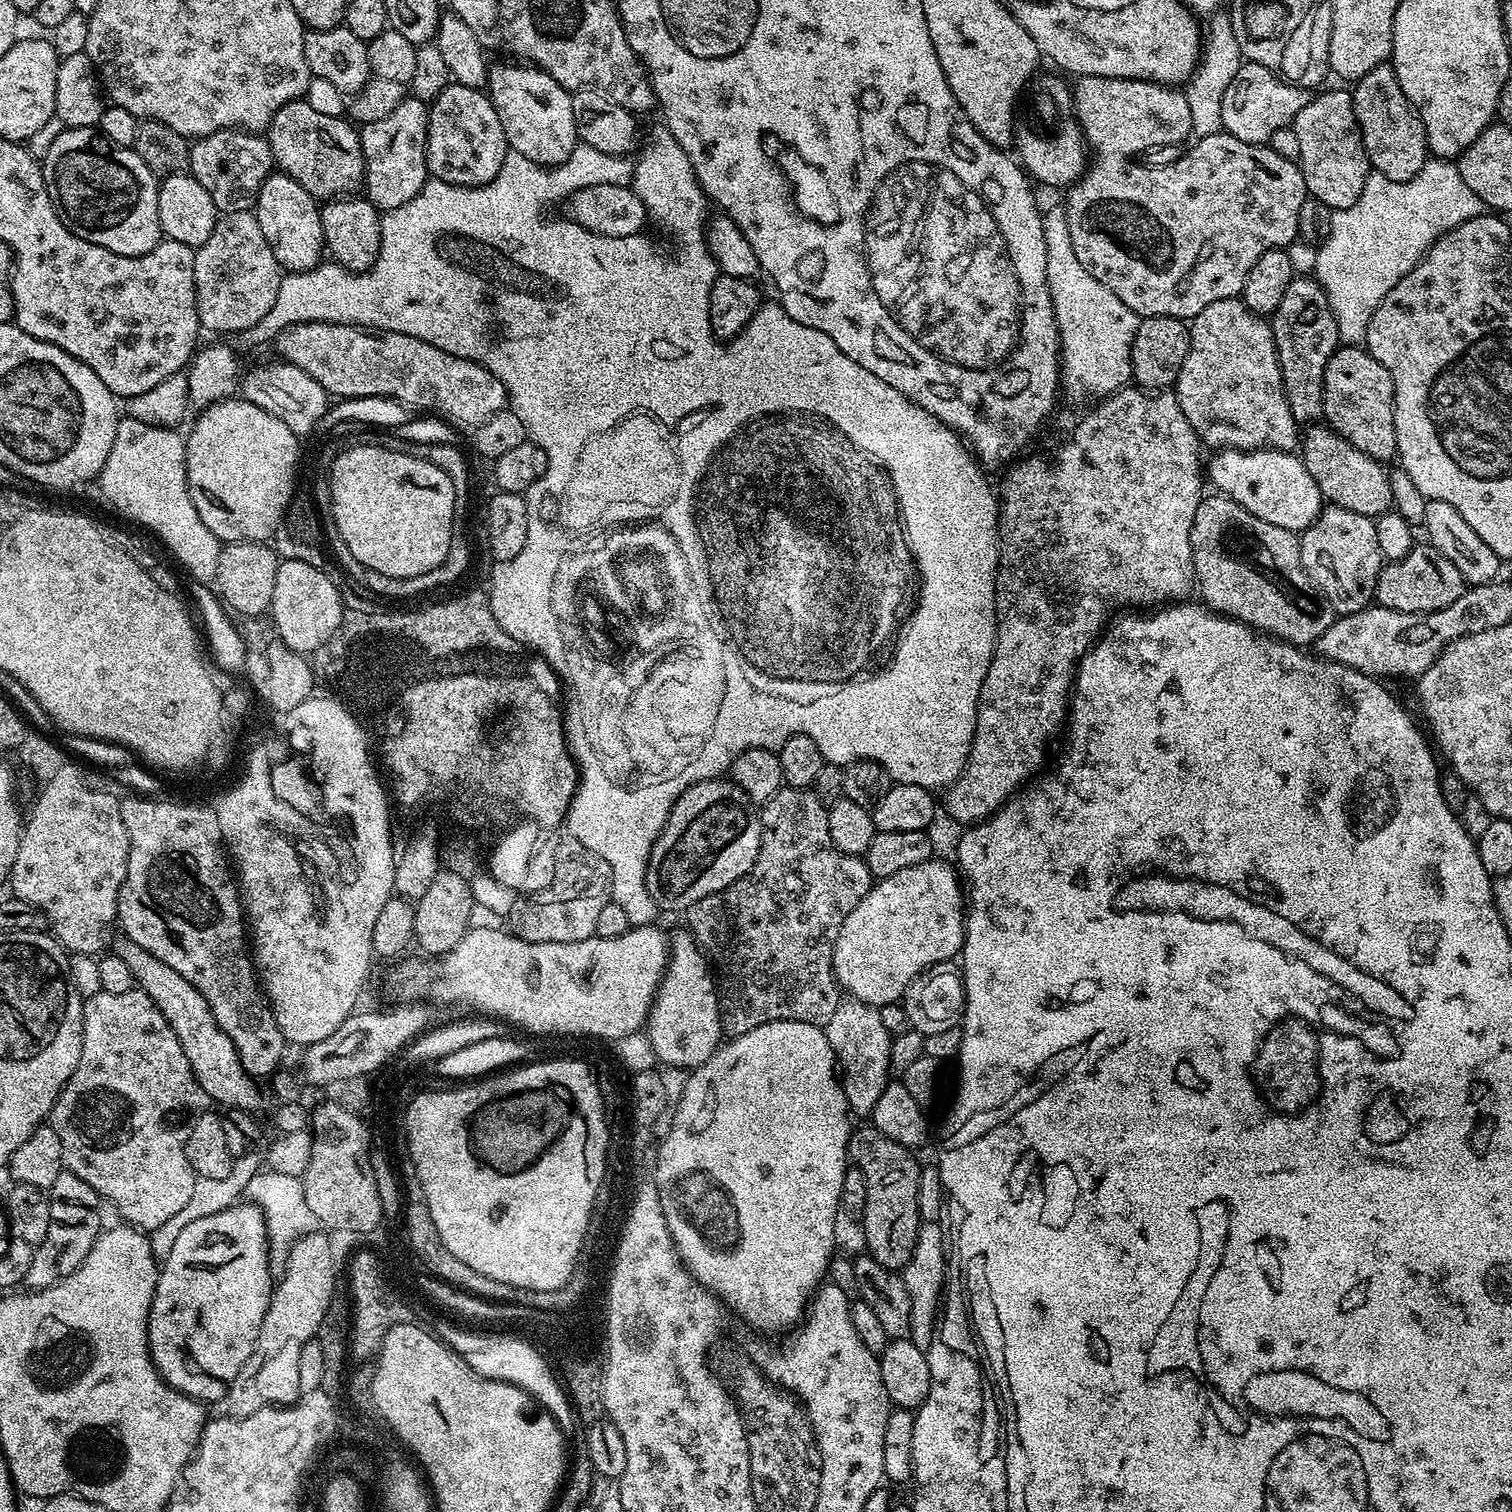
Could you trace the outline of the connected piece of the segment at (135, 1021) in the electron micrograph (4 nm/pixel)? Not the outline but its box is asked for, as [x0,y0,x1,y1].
[50,990,210,1230]

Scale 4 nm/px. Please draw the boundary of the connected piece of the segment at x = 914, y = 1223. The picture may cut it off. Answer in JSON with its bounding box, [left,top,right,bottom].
[848,1126,922,1272]

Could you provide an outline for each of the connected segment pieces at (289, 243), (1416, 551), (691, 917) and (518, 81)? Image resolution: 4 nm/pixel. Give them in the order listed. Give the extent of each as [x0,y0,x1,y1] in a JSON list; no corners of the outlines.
[[254,174,325,273],[1375,546,1466,612],[686,786,874,1038],[486,62,578,168]]

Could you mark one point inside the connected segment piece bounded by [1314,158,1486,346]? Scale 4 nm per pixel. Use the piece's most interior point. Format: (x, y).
(1370, 246)

